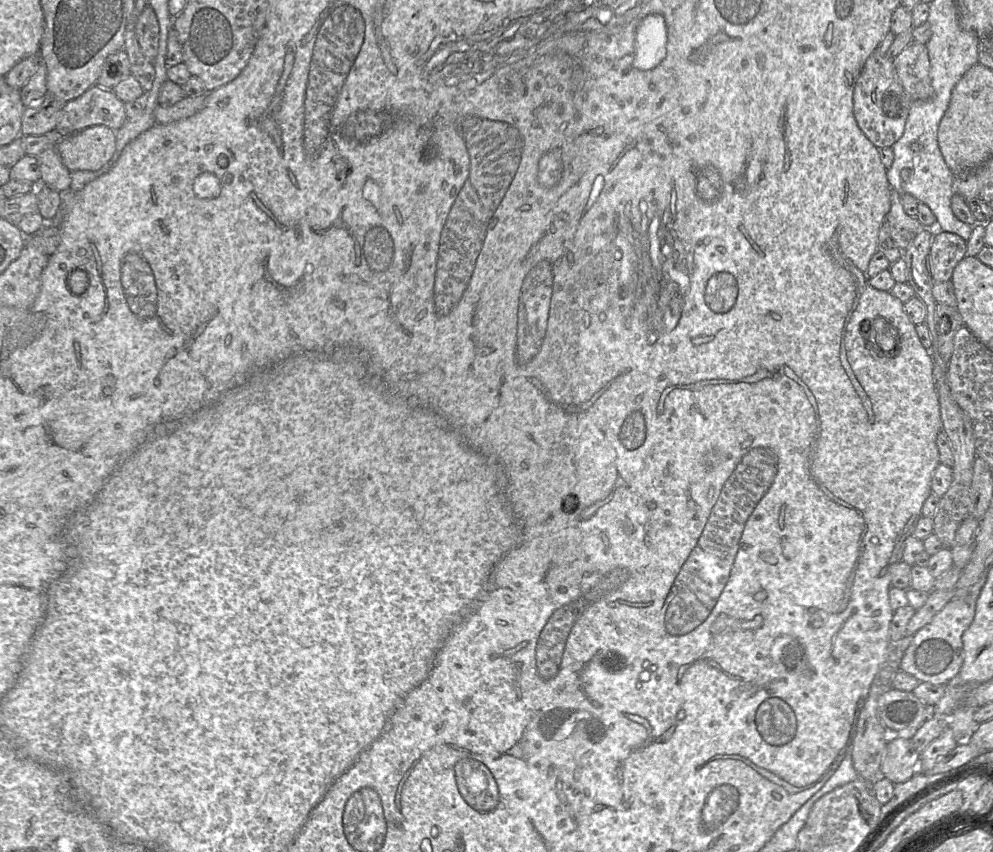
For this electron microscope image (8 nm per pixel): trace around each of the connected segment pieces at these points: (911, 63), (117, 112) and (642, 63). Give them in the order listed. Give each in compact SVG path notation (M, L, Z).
M911 42L893 63L904 90L912 100L926 100L935 95L926 44Z
M94 85L76 99L64 105L55 132L57 137L63 138L92 126L105 126L116 131L126 121L125 104L116 97L113 90Z
M645 17L635 36L635 67L641 70L654 69L666 53L667 27L663 17Z

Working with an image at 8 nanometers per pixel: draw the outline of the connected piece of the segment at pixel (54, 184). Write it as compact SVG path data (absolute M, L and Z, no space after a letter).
M56 147L37 155L40 168L40 185L62 192L70 189L71 172L63 164Z

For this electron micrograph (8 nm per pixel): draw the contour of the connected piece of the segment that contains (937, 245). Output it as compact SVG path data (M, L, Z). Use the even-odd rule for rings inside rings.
M934 229L929 253L929 270L934 282L951 280L954 268L966 253L967 242L963 238Z

